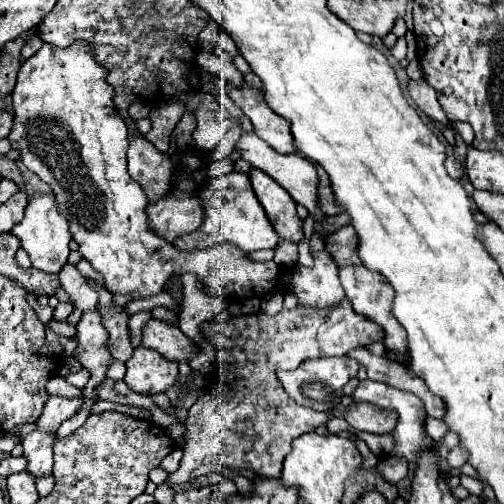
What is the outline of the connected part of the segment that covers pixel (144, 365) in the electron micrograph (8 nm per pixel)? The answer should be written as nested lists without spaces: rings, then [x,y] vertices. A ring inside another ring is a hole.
[[[139,347],[125,365],[127,365],[127,373],[125,373],[125,379],[123,381],[127,383],[127,387],[131,391],[135,391],[139,395],[165,393],[177,381],[177,365],[173,361],[167,361],[159,353],[155,353],[151,349],[145,349],[145,347]]]

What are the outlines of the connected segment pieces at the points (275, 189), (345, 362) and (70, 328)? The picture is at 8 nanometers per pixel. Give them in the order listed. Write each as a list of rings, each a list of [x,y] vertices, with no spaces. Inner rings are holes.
[[[251,169],[249,179],[253,183],[257,199],[261,201],[261,205],[263,205],[269,221],[273,223],[275,231],[279,233],[279,237],[299,243],[299,239],[303,237],[303,227],[301,227],[303,223],[295,211],[293,197],[277,181],[271,181],[259,169]]]
[[[321,357],[321,359],[307,359],[293,371],[277,371],[279,381],[289,397],[293,397],[299,405],[311,407],[315,411],[329,411],[335,409],[341,401],[343,385],[357,375],[357,361],[349,357]]]
[[[51,319],[49,326],[52,331],[61,337],[74,337],[76,335],[76,327],[72,324],[69,324],[67,321],[55,321]]]

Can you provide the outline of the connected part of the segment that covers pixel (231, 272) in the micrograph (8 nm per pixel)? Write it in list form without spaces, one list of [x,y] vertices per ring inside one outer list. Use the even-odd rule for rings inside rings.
[[[43,43],[43,47],[31,55],[31,59],[23,61],[17,85],[13,89],[13,113],[15,113],[15,125],[9,133],[11,149],[17,149],[21,153],[23,165],[39,175],[55,193],[59,213],[69,221],[69,231],[73,239],[79,243],[81,255],[91,263],[91,267],[101,273],[103,287],[115,295],[131,295],[131,299],[145,299],[151,295],[157,295],[163,291],[167,279],[171,273],[182,274],[195,273],[208,295],[215,297],[228,297],[229,291],[239,293],[243,297],[259,295],[261,287],[257,287],[255,279],[267,279],[279,287],[283,295],[293,293],[301,307],[309,307],[315,311],[339,305],[339,301],[345,299],[343,285],[339,281],[339,267],[335,267],[333,259],[325,249],[313,253],[313,267],[299,265],[297,271],[281,271],[273,261],[255,263],[247,259],[243,251],[239,251],[231,243],[221,243],[211,249],[203,251],[179,251],[171,243],[167,243],[163,237],[159,237],[149,227],[147,217],[147,197],[137,181],[131,179],[127,171],[127,125],[117,115],[115,103],[113,103],[115,87],[107,83],[107,67],[101,63],[95,63],[95,55],[91,55],[89,43],[71,43],[71,47],[55,47],[51,43]],[[283,275],[291,275],[291,279],[283,281]]]

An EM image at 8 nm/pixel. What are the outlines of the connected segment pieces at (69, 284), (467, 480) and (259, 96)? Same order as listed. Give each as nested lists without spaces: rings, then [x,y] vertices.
[[[67,263],[59,271],[59,283],[61,283],[61,289],[67,291],[69,303],[81,313],[93,311],[97,307],[97,293],[85,283],[85,277],[75,269],[75,265]]]
[[[461,475],[460,484],[465,487],[470,494],[474,494],[481,498],[483,493],[483,485],[479,480],[469,476]]]
[[[229,85],[225,93],[251,119],[255,133],[265,143],[269,143],[275,151],[279,151],[283,155],[295,153],[295,143],[293,143],[289,123],[267,107],[263,93],[259,89],[253,89],[249,85],[245,85],[243,89],[237,89],[237,87]]]

